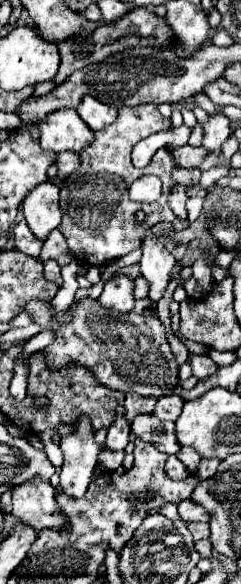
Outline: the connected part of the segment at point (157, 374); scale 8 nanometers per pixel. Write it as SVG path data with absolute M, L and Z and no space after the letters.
M82 299L74 303L72 307L72 319L68 323L56 323L54 319L54 307L44 301L30 301L26 305L26 313L32 317L34 323L42 325L50 333L54 333L54 341L42 351L46 367L58 371L70 363L78 363L94 373L94 379L100 385L106 385L108 389L116 391L126 391L126 393L138 393L144 397L160 397L160 395L170 395L172 389L178 385L178 367L174 363L174 355L170 351L170 345L164 337L164 325L156 315L138 315L138 313L114 313L98 303L98 299Z

